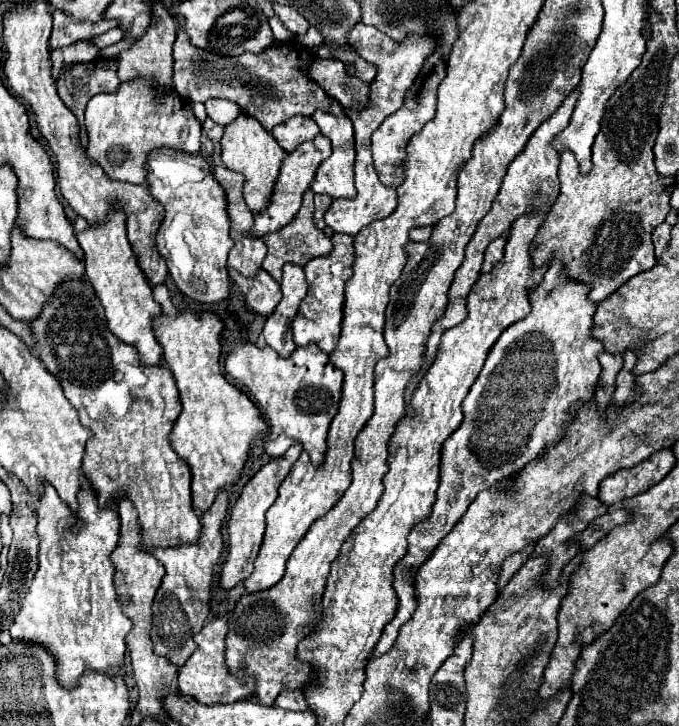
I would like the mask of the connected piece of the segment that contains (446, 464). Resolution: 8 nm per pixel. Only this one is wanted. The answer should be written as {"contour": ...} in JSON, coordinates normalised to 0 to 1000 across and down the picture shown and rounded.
{"contour":[[[811,365],[797,393],[782,401],[782,431],[770,442],[747,450],[723,478],[705,519],[682,550],[679,561],[685,574],[649,616],[644,690],[635,712],[605,731],[599,767],[582,781],[588,839],[582,853],[567,864],[546,908],[570,899],[588,875],[588,864],[605,853],[611,842],[611,787],[629,773],[649,740],[670,726],[670,718],[688,704],[688,696],[703,679],[794,629],[803,613],[820,607],[823,596],[829,596],[826,585],[835,583],[835,563],[841,563],[847,552],[876,544],[870,530],[876,530],[885,517],[882,489],[888,486],[888,475],[870,467],[873,431],[879,423],[865,415],[865,404],[865,393],[829,382],[823,365]]]}

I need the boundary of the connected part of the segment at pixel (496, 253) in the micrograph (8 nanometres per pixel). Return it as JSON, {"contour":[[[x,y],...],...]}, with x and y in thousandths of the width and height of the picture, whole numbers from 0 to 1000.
{"contour":[[[738,324],[729,335],[723,335],[723,337],[717,340],[717,346],[714,346],[714,360],[711,360],[711,371],[708,371],[711,376],[723,373],[723,371],[729,368],[729,362],[738,360],[741,346],[744,346],[744,335],[747,335],[747,326],[750,326],[750,324]]]}

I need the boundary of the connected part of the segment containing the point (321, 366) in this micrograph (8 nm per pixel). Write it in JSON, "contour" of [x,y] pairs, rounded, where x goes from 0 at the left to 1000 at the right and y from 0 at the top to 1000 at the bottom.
{"contour":[[[358,472],[340,481],[334,492],[334,517],[373,550],[384,566],[384,574],[396,588],[387,613],[396,629],[414,629],[432,610],[443,610],[461,640],[476,638],[485,583],[499,563],[505,530],[505,514],[485,500],[482,486],[458,472],[452,478],[434,481],[429,492],[420,494],[411,492],[399,478],[381,481],[373,472]]]}

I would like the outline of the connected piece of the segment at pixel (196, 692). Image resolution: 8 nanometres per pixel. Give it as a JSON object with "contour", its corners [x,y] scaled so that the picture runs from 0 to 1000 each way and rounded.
{"contour":[[[323,850],[305,858],[284,880],[290,886],[287,899],[272,910],[264,924],[264,955],[284,960],[290,968],[315,971],[320,968],[346,968],[349,963],[367,963],[373,955],[370,933],[343,933],[331,919],[331,875],[334,875],[334,850]]]}

